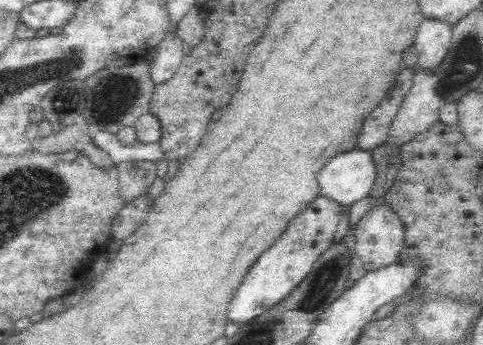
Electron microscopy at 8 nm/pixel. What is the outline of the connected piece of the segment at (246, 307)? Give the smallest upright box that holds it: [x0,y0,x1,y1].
[228,195,341,326]

